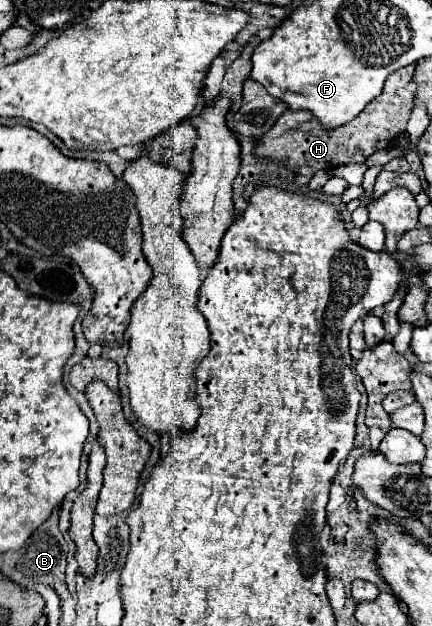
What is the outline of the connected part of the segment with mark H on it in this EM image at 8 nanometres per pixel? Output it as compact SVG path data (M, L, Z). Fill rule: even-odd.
M407 66L403 70L397 70L395 74L391 74L391 78L385 82L385 88L383 88L383 94L379 98L375 98L373 102L367 104L367 108L363 110L363 114L359 114L355 120L339 126L339 128L325 128L313 114L309 114L307 110L299 110L299 112L293 112L293 110L287 110L279 122L271 128L271 132L267 132L263 136L263 142L257 144L255 148L255 154L257 156L267 156L267 158L275 158L275 160L281 160L289 170L293 170L295 174L305 174L309 178L315 176L317 170L333 170L341 164L349 164L349 162L365 162L373 152L377 150L385 150L385 148L391 148L393 140L397 138L397 134L405 132L407 128L407 120L411 116L411 110L413 110L413 92L411 92L411 82L413 82L413 66Z

